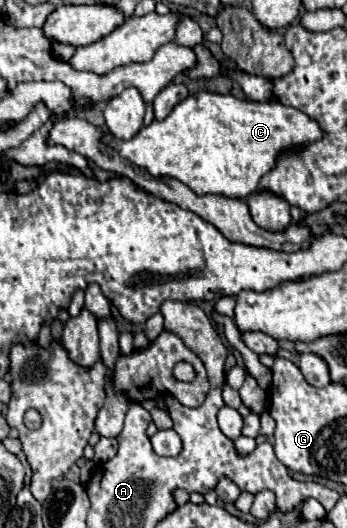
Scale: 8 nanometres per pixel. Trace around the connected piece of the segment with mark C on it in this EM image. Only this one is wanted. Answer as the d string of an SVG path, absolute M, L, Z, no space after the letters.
M204 90L178 102L164 120L142 126L134 138L122 140L104 130L102 142L156 178L176 178L198 194L244 198L258 188L262 174L272 168L282 150L304 146L320 136L318 124L292 106L272 100L238 100L230 94L222 96Z

